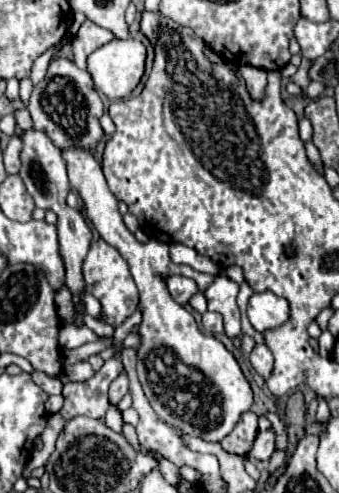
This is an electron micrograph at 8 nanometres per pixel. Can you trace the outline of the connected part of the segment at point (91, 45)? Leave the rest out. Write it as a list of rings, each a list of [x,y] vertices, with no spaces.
[[[85,21],[79,29],[79,33],[73,37],[71,47],[73,47],[73,55],[75,55],[75,65],[79,69],[87,69],[87,57],[99,49],[101,45],[109,43],[115,35],[109,29],[103,29],[99,25],[95,25],[93,21]]]

